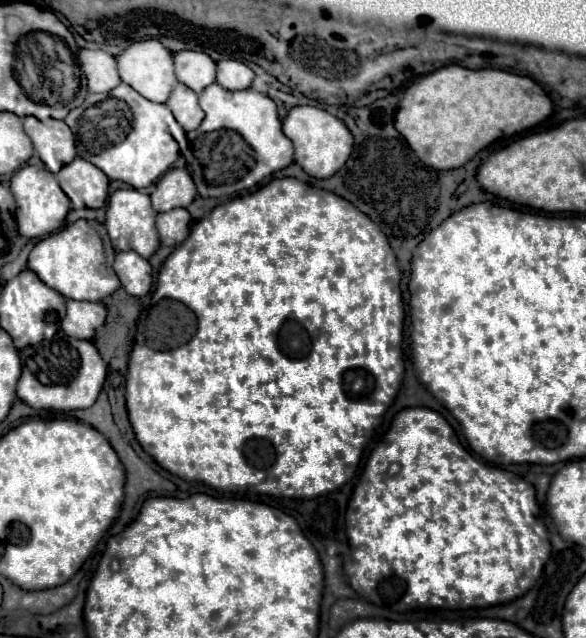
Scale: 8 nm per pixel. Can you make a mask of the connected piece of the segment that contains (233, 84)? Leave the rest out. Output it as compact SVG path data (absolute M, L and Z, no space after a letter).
M223 59L217 63L217 83L223 89L229 89L229 91L247 89L251 85L253 77L255 77L253 71L241 61Z

